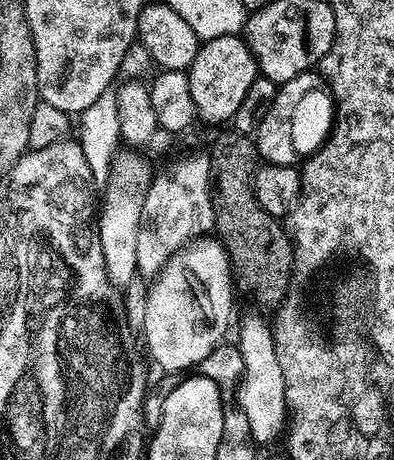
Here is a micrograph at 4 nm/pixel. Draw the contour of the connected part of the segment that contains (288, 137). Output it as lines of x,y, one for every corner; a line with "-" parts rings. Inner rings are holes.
320,72
295,75
277,90
267,119
257,128
255,144
258,158
270,165
297,165
316,153
331,136
335,124
335,102

